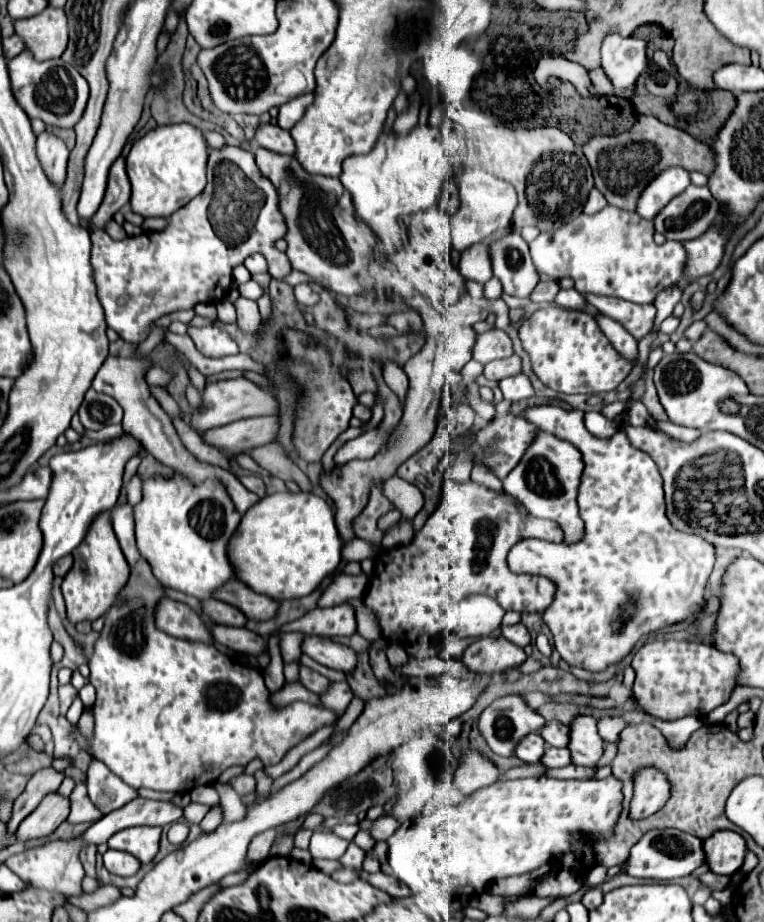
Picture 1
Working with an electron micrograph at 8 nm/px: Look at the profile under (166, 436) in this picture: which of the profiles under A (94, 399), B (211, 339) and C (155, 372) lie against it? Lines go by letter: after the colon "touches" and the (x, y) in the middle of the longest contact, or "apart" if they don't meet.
A: touches (113, 399)
B: apart
C: touches (145, 375)

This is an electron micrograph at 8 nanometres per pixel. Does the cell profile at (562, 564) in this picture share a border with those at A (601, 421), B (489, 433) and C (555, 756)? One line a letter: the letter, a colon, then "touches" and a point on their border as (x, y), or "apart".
A: touches (592, 433)
B: touches (531, 423)
C: apart

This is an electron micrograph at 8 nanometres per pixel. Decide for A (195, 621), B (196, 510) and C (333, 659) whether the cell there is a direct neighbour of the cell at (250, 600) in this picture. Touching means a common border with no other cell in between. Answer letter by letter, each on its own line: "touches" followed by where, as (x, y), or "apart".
A: apart
B: touches (222, 585)
C: apart

